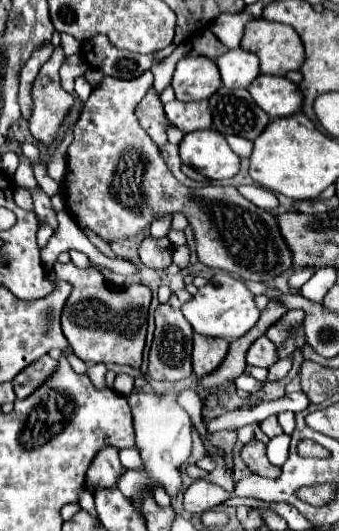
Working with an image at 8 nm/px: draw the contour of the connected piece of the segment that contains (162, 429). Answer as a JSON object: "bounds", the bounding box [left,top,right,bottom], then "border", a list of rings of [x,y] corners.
{"bounds":[116,391,192,507],"border":[[[132,391],[128,395],[128,403],[132,407],[134,429],[136,429],[136,443],[138,443],[138,449],[140,449],[140,457],[144,461],[144,471],[124,471],[120,475],[120,481],[116,481],[116,487],[136,507],[140,507],[142,489],[152,491],[152,485],[150,485],[152,479],[162,483],[170,497],[174,497],[180,491],[180,487],[182,487],[180,467],[184,467],[186,459],[192,453],[192,439],[190,439],[192,423],[190,423],[188,413],[182,407],[176,405],[176,391],[168,391],[166,395]]]}

